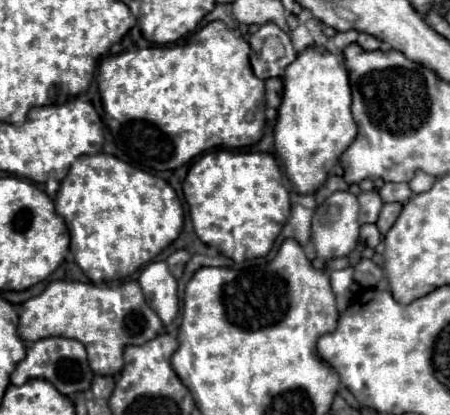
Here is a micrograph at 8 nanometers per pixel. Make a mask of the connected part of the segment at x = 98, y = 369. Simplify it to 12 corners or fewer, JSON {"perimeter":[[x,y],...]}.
{"perimeter":[[54,280],[21,306],[25,342],[83,342],[93,374],[163,330],[135,280]]}

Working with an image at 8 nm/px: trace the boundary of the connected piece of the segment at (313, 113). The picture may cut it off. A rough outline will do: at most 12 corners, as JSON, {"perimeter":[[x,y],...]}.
{"perimeter":[[343,54],[287,66],[275,150],[315,194],[355,140]]}

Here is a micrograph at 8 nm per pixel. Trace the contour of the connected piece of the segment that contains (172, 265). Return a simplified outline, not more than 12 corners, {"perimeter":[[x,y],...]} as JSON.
{"perimeter":[[177,250],[167,258],[167,266],[175,278],[181,278],[191,254]]}

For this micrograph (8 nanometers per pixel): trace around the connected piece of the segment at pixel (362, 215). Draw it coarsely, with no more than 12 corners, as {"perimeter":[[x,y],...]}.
{"perimeter":[[361,192],[359,222],[377,222],[383,208],[379,194]]}

